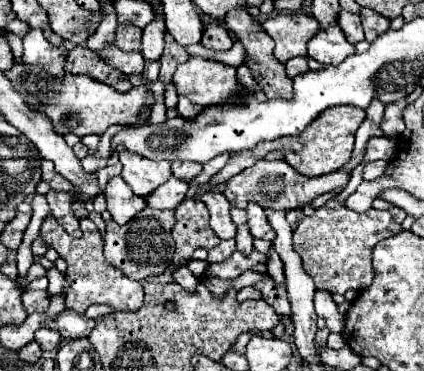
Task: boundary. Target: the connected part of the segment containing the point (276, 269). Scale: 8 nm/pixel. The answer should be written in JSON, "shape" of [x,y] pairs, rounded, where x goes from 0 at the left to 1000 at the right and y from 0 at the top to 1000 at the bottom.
{"shape":[[[639,666],[639,677],[630,682],[630,736],[634,736],[634,747],[644,747],[658,768],[667,768],[667,704],[663,704],[658,687],[644,677],[644,666]]]}

